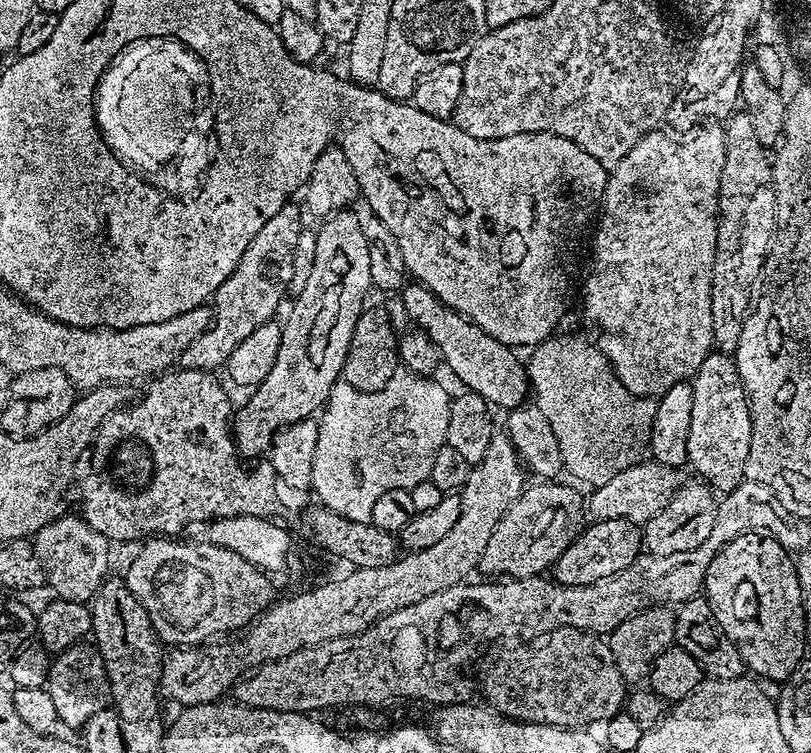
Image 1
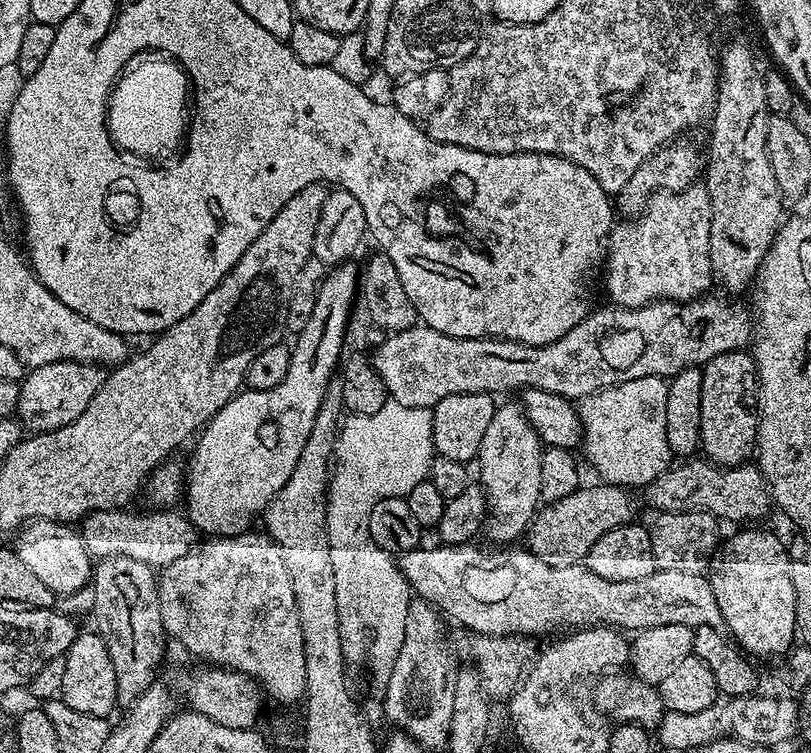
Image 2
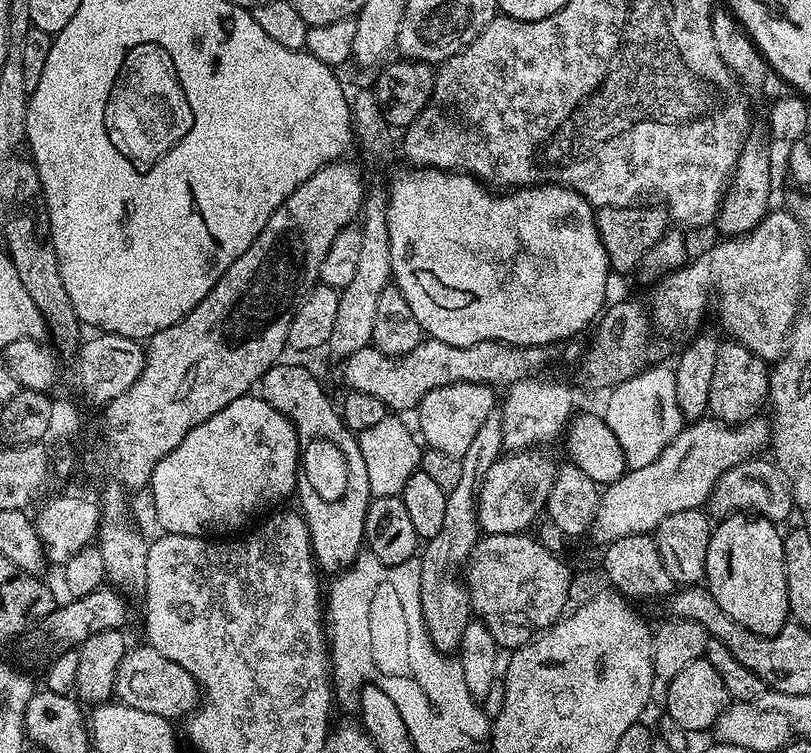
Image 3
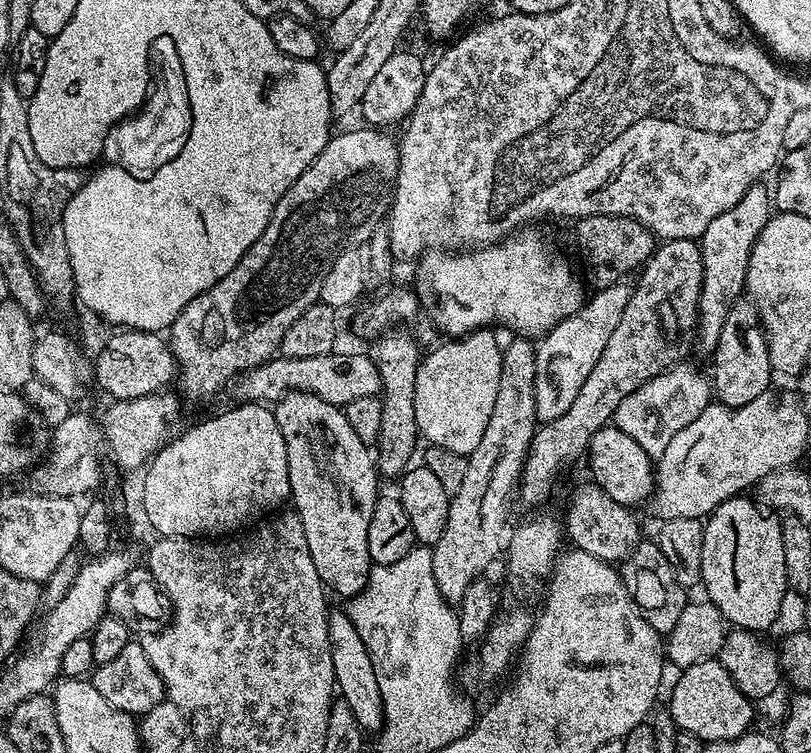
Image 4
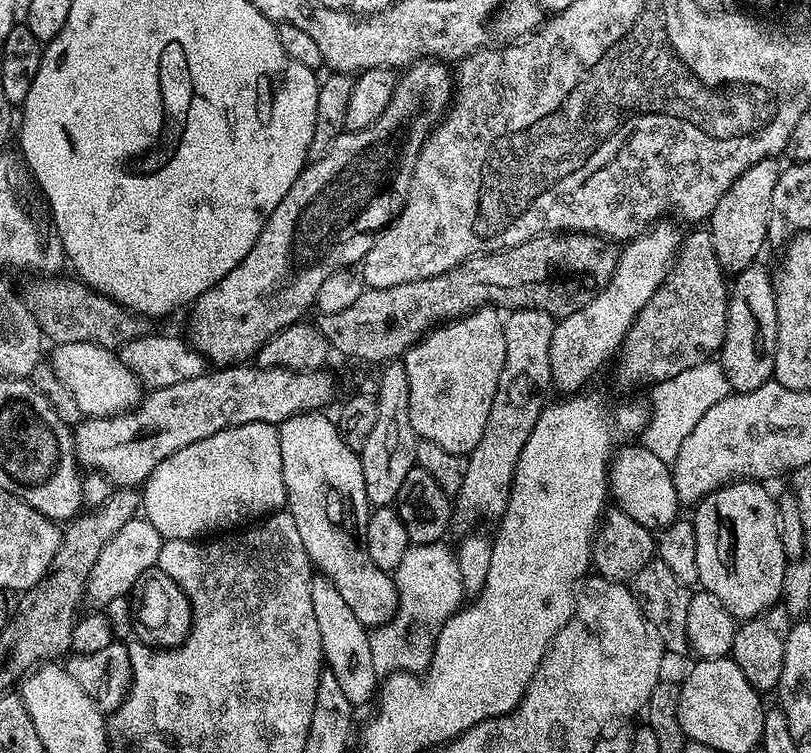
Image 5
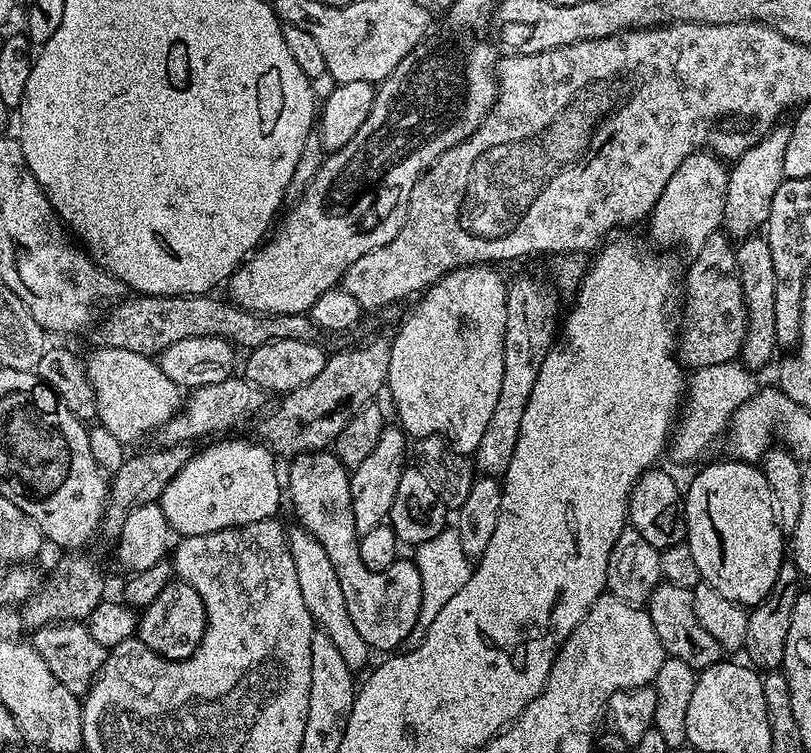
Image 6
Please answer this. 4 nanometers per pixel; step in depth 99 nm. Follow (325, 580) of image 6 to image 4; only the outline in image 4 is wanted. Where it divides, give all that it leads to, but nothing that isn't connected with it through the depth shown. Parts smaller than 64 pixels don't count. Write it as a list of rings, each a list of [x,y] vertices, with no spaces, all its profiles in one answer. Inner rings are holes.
[[[329,611],[328,633],[339,699],[347,702],[357,724],[365,733],[379,733],[384,726],[384,703],[382,702],[382,690],[378,690],[378,674],[374,674],[374,662],[370,662],[366,644],[359,637],[358,630],[354,630],[354,622],[350,622],[347,611]]]

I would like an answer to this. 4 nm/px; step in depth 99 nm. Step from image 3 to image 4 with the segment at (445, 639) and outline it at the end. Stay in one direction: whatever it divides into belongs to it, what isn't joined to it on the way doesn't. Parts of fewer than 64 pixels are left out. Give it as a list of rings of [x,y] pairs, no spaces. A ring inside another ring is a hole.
[[[512,338],[502,351],[502,378],[498,378],[498,398],[490,413],[490,423],[482,433],[482,442],[468,456],[462,487],[451,493],[446,530],[430,548],[434,582],[438,582],[442,598],[453,606],[459,605],[466,590],[470,590],[470,582],[485,575],[496,556],[507,553],[513,529],[508,524],[508,499],[513,499],[517,491],[520,471],[538,427],[534,402],[536,344],[528,338]]]

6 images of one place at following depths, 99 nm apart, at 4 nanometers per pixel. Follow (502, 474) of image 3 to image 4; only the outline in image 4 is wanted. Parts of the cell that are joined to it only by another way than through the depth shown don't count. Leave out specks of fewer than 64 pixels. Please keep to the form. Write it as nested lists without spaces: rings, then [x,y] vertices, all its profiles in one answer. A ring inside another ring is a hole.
[[[665,240],[652,253],[639,271],[640,281],[634,284],[626,310],[602,358],[594,365],[594,370],[582,382],[570,410],[556,420],[541,423],[536,429],[532,444],[528,447],[528,457],[520,471],[518,500],[528,508],[544,504],[556,488],[556,479],[575,462],[583,457],[588,444],[598,434],[598,430],[613,423],[622,398],[634,394],[638,386],[650,382],[667,368],[675,368],[694,348],[696,339],[696,315],[700,312],[702,294],[702,254],[694,240]]]

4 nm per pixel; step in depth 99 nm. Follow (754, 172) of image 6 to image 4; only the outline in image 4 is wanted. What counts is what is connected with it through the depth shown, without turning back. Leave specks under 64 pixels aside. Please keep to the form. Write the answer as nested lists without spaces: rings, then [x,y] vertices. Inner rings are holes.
[[[757,182],[726,210],[726,214],[718,214],[710,226],[701,234],[698,241],[702,254],[704,277],[702,278],[702,294],[700,295],[700,312],[696,315],[695,351],[701,352],[704,358],[711,357],[718,346],[718,334],[722,334],[722,322],[726,322],[726,314],[736,305],[737,300],[745,295],[746,270],[750,262],[750,254],[756,245],[758,234],[762,234],[762,226],[766,226],[768,217],[773,215],[774,208],[770,203],[770,192],[764,189],[763,183]]]

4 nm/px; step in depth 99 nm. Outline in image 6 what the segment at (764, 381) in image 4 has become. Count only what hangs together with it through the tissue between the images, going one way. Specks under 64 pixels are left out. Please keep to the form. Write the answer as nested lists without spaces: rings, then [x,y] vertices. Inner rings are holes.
[[[763,235],[745,236],[735,245],[736,261],[740,267],[742,290],[746,298],[748,311],[748,333],[739,354],[745,368],[759,370],[775,352],[778,352],[776,335],[774,334],[774,257],[770,254],[770,246]]]

